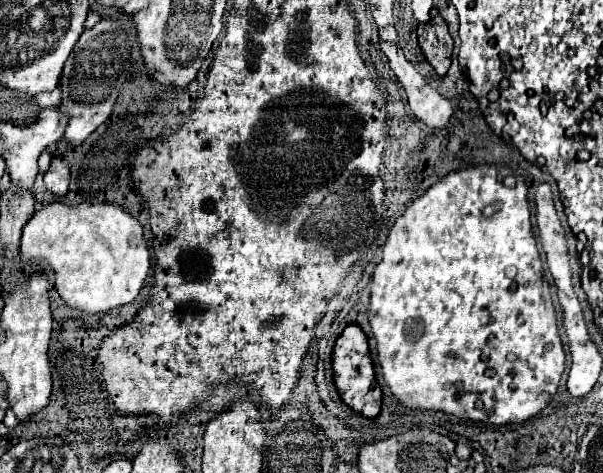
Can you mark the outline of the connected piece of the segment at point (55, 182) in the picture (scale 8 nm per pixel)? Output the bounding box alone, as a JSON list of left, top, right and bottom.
[44,155,70,197]

